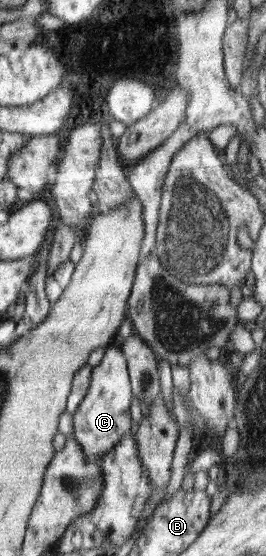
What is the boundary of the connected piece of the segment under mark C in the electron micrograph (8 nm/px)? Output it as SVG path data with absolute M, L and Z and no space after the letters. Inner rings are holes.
M107 346L103 359L91 370L91 383L86 397L73 414L74 433L71 436L80 443L86 462L102 458L112 451L126 435L130 435L134 427L130 413L132 396L126 357L120 348Z

